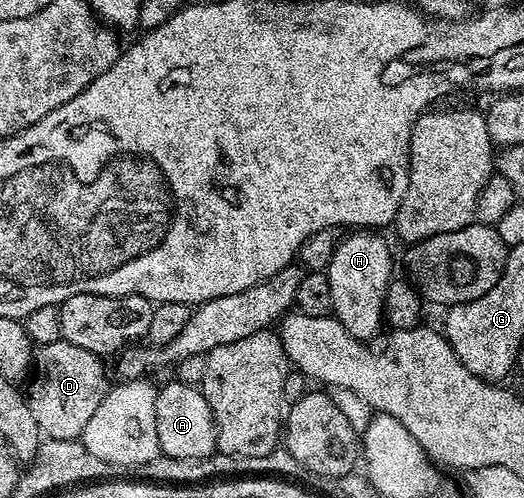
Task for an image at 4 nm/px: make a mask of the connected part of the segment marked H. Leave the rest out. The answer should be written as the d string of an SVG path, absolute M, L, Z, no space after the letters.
M369 228L346 233L337 243L327 271L334 300L333 314L347 333L362 340L373 340L369 338L375 337L381 330L381 322L383 326L386 321L385 297L395 277L393 254L377 234L380 233Z

